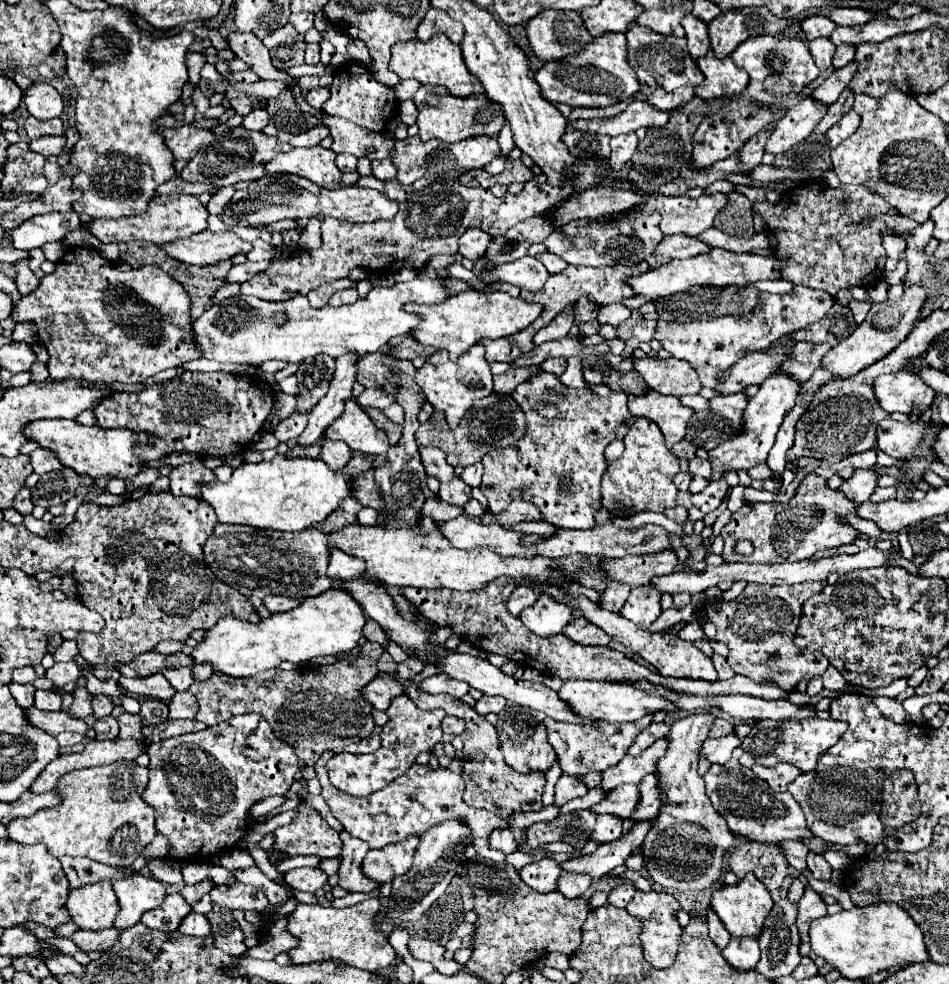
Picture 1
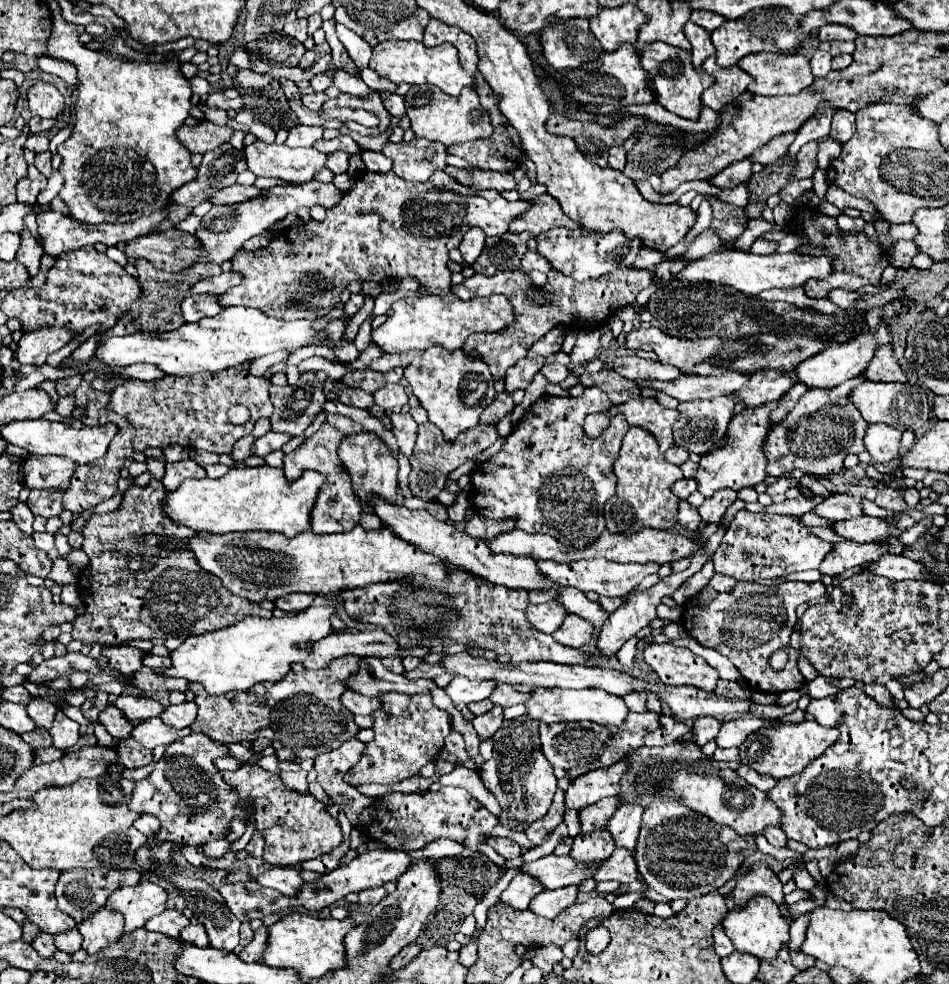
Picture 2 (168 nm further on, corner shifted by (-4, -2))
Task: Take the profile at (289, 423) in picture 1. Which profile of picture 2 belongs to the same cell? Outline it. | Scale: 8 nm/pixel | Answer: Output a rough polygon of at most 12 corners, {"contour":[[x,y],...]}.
{"contour":[[275,431],[259,437],[253,445],[255,455],[265,457],[289,443],[291,435]]}

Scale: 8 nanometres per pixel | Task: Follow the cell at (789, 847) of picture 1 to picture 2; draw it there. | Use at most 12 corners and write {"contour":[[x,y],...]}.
{"contour":[[767,829],[765,837],[775,847],[787,847],[785,831]]}

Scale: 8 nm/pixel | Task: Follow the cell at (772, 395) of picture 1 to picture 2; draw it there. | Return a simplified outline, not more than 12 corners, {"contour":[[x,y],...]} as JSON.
{"contour":[[777,403],[743,409],[725,447],[699,461],[705,497],[765,481],[765,435]]}

